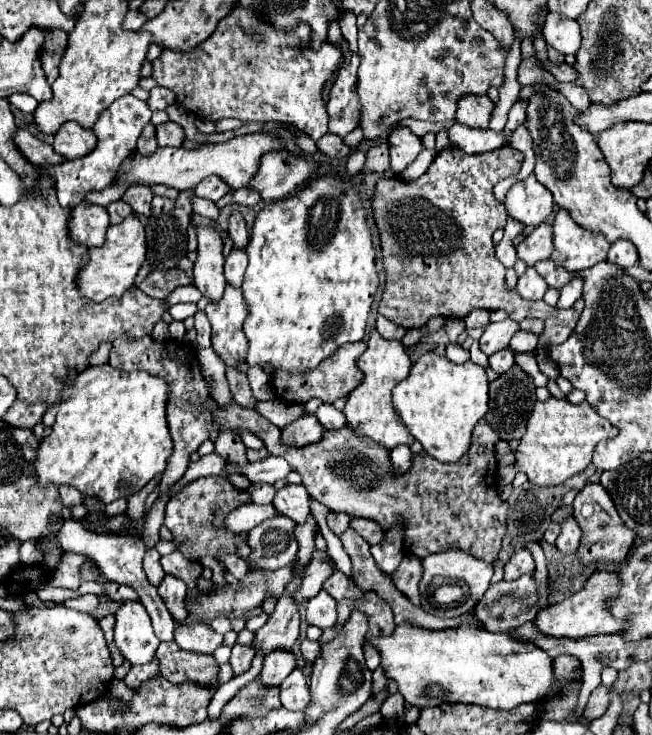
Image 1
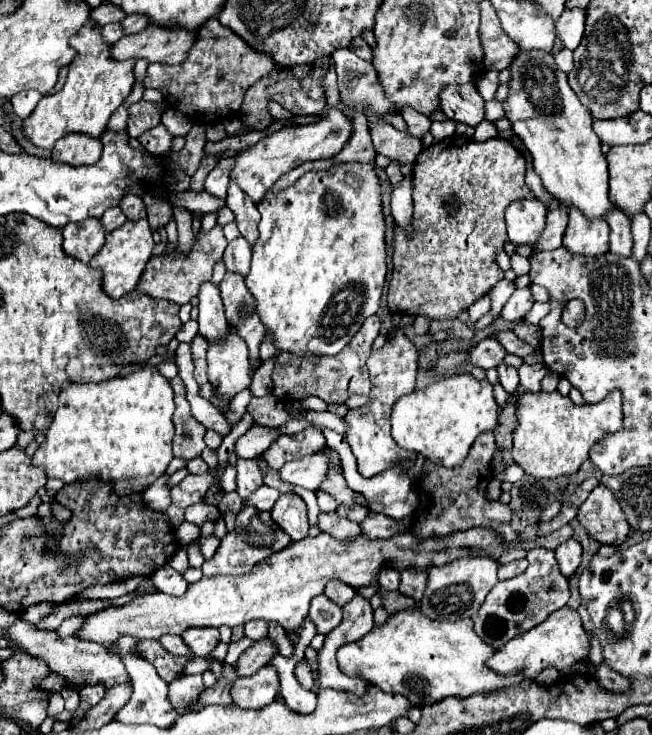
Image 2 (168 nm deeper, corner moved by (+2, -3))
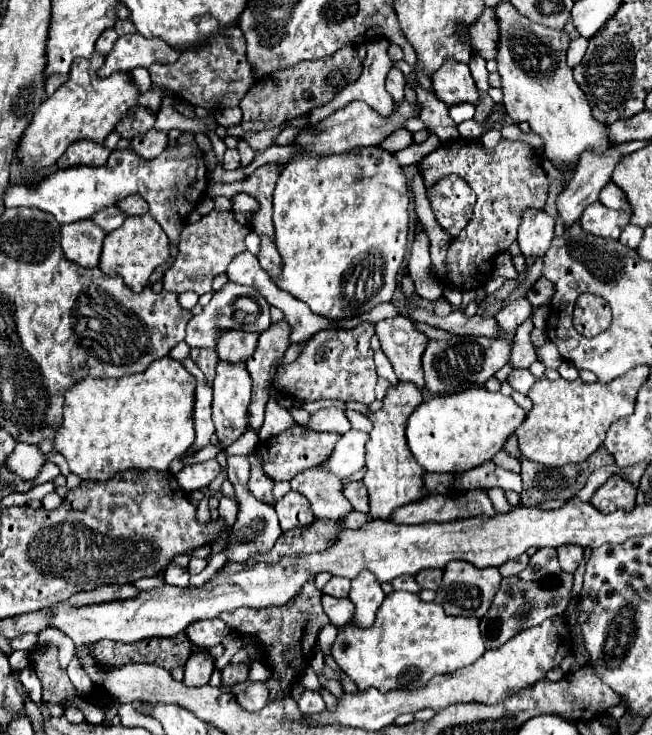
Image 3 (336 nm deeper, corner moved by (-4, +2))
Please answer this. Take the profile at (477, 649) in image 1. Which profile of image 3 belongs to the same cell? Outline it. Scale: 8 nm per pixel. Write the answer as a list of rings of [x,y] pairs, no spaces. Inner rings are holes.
[[[407,591],[387,595],[377,611],[377,621],[369,629],[339,629],[331,647],[333,659],[359,689],[377,687],[383,693],[423,687],[435,675],[451,675],[471,665],[483,651],[477,617],[445,615],[441,605],[425,603],[419,595]]]

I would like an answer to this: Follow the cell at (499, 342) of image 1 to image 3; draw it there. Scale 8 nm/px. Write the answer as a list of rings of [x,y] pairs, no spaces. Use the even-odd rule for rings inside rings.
[[[451,337],[449,341],[429,341],[423,353],[425,387],[431,393],[453,393],[465,385],[483,385],[505,363],[509,363],[513,341],[487,337]]]

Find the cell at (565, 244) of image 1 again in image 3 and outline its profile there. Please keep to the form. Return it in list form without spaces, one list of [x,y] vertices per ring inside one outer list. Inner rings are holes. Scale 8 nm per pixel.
[[[595,201],[589,207],[585,207],[579,219],[579,225],[581,229],[585,229],[595,237],[619,239],[619,233],[629,223],[629,217],[631,217],[629,213],[617,213],[617,211],[605,209],[605,205]]]

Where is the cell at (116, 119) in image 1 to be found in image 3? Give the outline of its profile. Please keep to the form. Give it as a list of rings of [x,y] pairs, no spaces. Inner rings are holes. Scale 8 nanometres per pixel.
[[[181,133],[179,145],[165,149],[155,159],[139,157],[133,149],[115,149],[109,161],[101,167],[69,167],[57,169],[47,175],[37,185],[7,185],[3,193],[5,207],[35,207],[51,213],[59,223],[73,223],[79,219],[89,219],[93,213],[115,205],[127,195],[139,193],[149,203],[151,217],[163,227],[171,243],[177,245],[177,237],[185,225],[187,215],[195,209],[207,187],[207,167],[203,163],[203,151],[195,145],[191,133]]]

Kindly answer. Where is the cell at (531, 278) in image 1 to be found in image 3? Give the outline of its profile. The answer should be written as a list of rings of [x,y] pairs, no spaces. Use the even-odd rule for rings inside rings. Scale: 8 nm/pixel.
[[[521,297],[521,299],[515,299],[513,303],[509,303],[507,307],[503,307],[495,319],[503,331],[503,339],[513,339],[515,335],[515,329],[525,321],[529,319],[531,315],[531,303],[527,301],[527,297]]]

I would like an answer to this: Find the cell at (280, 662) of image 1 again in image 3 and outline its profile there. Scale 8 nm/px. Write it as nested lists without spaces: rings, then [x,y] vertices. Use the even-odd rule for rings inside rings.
[[[257,681],[245,687],[245,691],[237,693],[237,701],[247,711],[259,711],[269,701],[269,685],[267,681]]]

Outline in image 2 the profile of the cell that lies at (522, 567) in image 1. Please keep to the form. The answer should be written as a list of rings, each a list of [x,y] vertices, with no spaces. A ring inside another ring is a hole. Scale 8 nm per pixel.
[[[513,560],[509,564],[499,566],[497,576],[499,576],[499,580],[509,580],[509,578],[515,578],[515,576],[523,574],[525,568],[527,568],[527,560]]]

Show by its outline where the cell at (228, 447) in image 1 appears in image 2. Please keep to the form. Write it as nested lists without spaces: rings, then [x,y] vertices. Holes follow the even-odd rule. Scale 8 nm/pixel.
[[[257,458],[251,460],[237,460],[237,494],[247,500],[251,492],[255,492],[259,486],[263,486],[263,476],[259,470]]]

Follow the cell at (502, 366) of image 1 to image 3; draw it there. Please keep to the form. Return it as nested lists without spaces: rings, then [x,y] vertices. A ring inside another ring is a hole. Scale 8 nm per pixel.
[[[513,369],[513,371],[509,373],[509,383],[511,383],[511,387],[513,387],[515,391],[527,395],[527,391],[531,389],[531,385],[535,383],[535,377],[533,377],[527,369]]]

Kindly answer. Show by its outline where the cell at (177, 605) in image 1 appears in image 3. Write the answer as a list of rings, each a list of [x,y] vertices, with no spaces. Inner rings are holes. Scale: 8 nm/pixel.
[[[169,565],[167,571],[165,571],[165,575],[163,575],[165,583],[177,585],[177,587],[187,587],[187,585],[189,585],[189,577],[191,577],[191,575],[187,573],[187,569],[175,567],[175,565]]]

